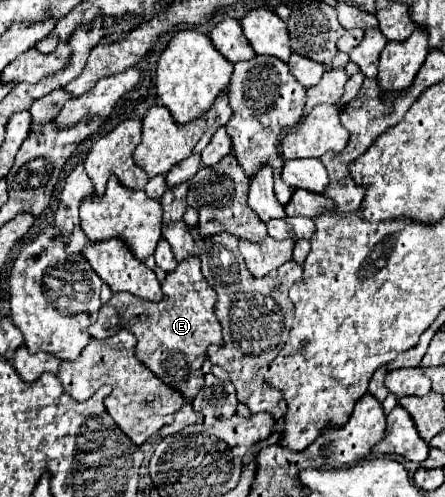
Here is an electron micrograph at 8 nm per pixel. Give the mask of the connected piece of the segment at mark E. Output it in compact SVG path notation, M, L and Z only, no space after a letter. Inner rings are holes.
M190 257L178 263L176 271L168 273L162 291L164 299L160 303L150 303L134 295L130 297L116 293L110 303L102 305L100 317L88 329L88 333L96 339L106 339L120 329L128 329L130 333L134 333L138 339L136 349L142 349L146 355L146 359L140 361L150 363L146 367L150 367L158 379L162 379L168 387L180 391L186 403L192 403L196 393L204 385L204 373L200 369L206 361L208 347L222 345L222 327L214 315L216 291L208 285L206 277L202 275L198 257ZM166 361L168 369L160 369L160 365L166 365Z

